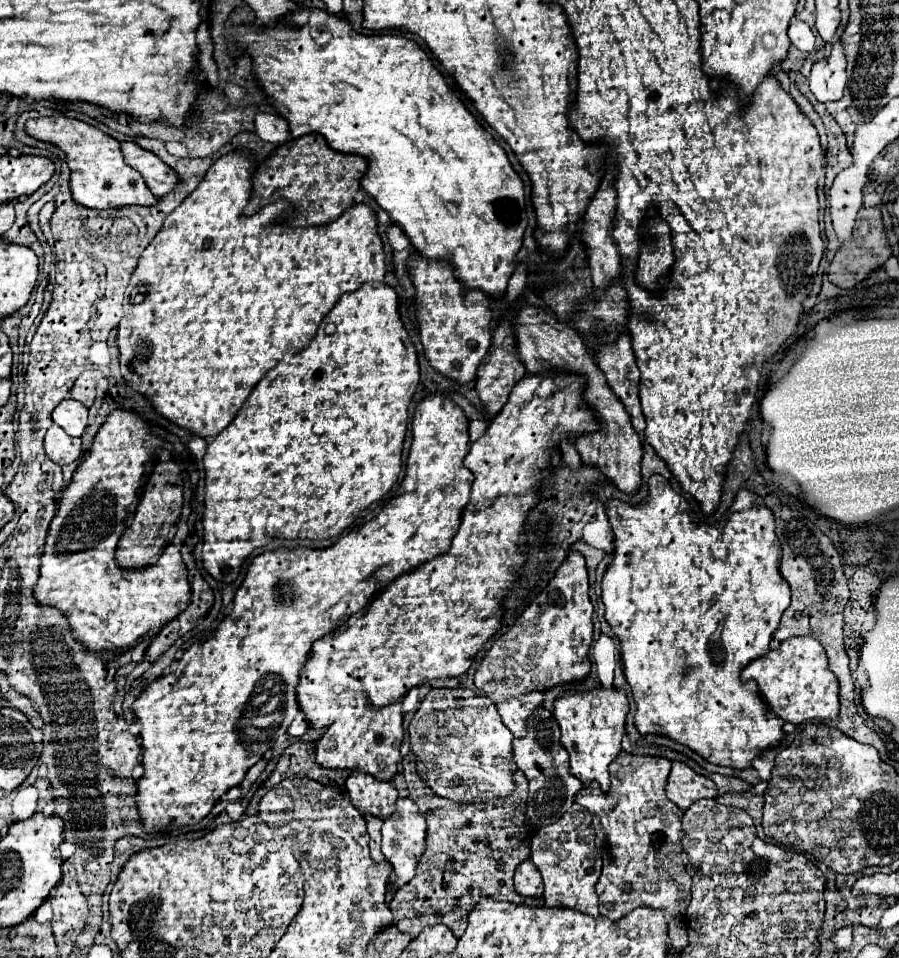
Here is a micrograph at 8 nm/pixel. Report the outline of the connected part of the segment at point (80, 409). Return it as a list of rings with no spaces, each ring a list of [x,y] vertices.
[[[66,398],[54,408],[52,418],[70,436],[82,436],[84,428],[88,426],[88,408],[72,398]]]

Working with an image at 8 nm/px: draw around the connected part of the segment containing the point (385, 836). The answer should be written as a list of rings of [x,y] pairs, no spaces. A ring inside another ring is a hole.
[[[398,798],[396,800],[396,812],[384,820],[382,826],[382,852],[386,860],[394,866],[394,890],[404,886],[414,874],[416,874],[416,864],[420,854],[424,852],[424,838],[426,838],[426,820],[418,812],[418,806],[410,798]]]

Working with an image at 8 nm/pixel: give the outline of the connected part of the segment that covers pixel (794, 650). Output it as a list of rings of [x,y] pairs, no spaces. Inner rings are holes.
[[[796,636],[780,642],[766,656],[752,660],[742,670],[742,678],[754,678],[770,712],[786,722],[802,724],[812,718],[834,720],[838,716],[838,680],[828,668],[822,644],[812,636]]]

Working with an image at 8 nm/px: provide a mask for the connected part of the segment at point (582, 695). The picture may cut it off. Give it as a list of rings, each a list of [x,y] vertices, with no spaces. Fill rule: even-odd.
[[[570,688],[564,696],[554,700],[554,718],[562,732],[562,746],[570,754],[570,772],[584,784],[598,782],[606,792],[610,786],[608,766],[622,750],[620,740],[624,734],[624,722],[628,714],[628,698],[622,688],[592,688],[576,690]]]

